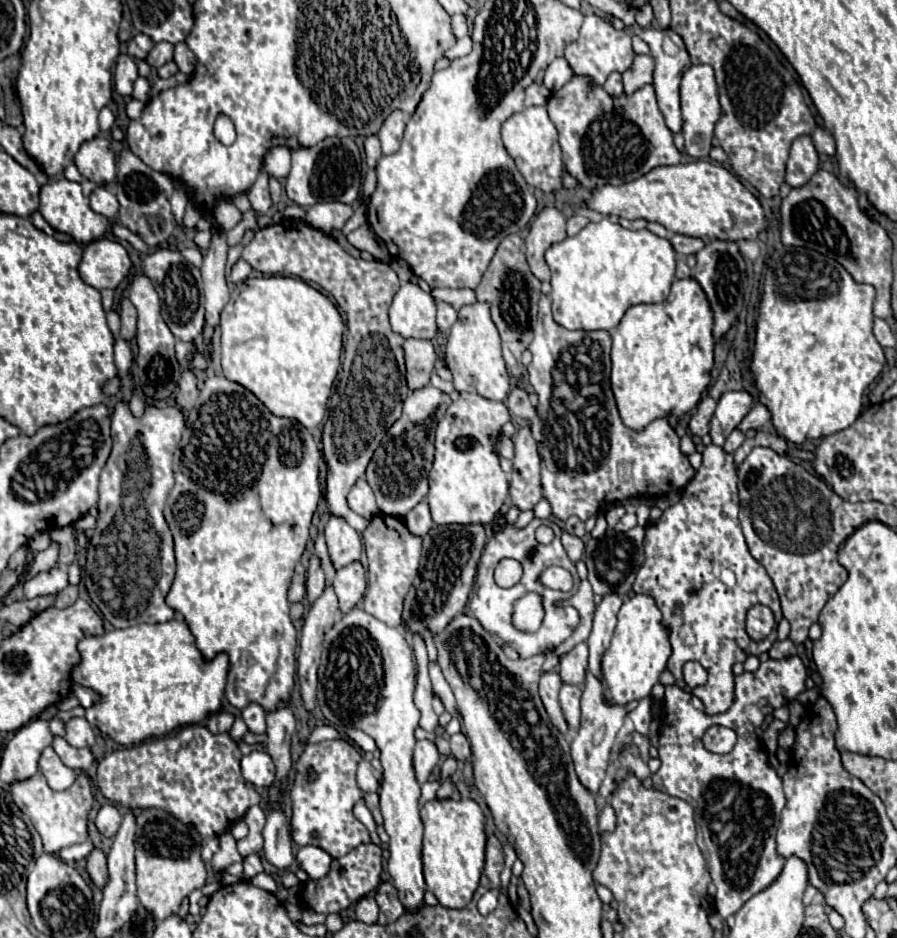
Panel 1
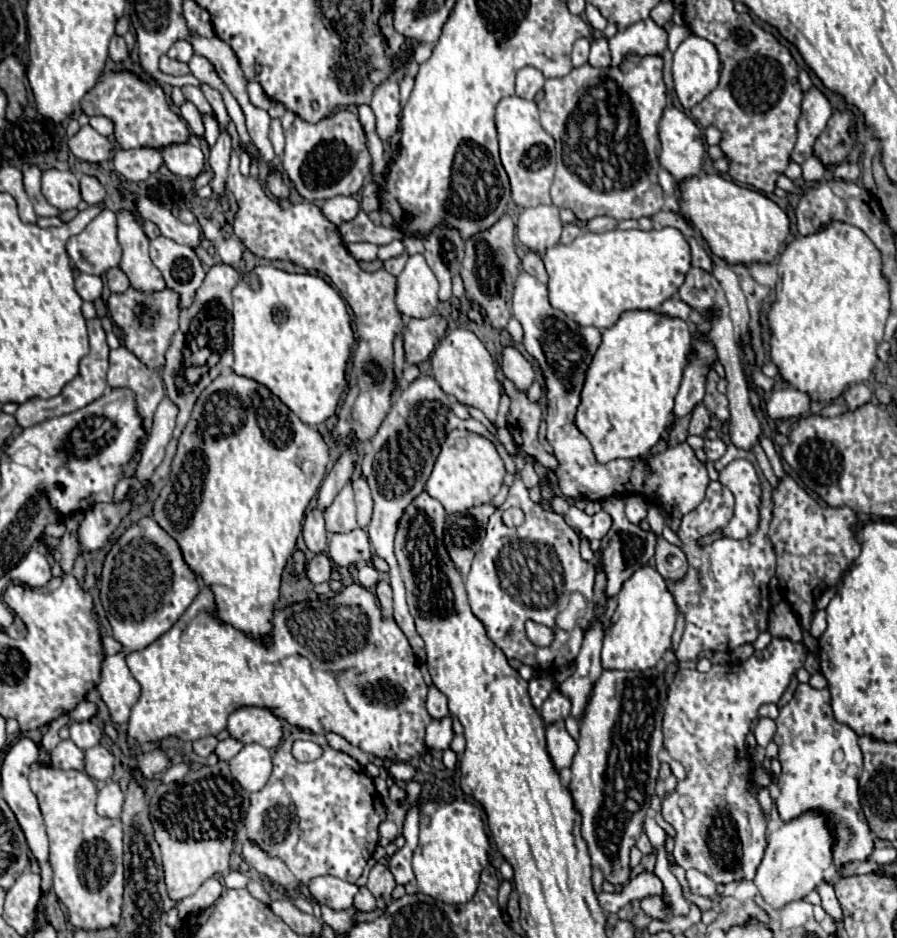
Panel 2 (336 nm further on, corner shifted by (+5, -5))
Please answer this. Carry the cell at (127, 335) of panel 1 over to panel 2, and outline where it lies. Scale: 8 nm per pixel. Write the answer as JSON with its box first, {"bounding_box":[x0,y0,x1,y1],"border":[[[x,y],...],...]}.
{"bounding_box":[106,266,130,294],"border":[[[116,266],[116,268],[110,268],[106,276],[108,276],[108,288],[110,288],[110,292],[114,292],[114,294],[122,294],[122,292],[126,292],[126,288],[130,286],[126,274],[124,274],[118,266]]]}

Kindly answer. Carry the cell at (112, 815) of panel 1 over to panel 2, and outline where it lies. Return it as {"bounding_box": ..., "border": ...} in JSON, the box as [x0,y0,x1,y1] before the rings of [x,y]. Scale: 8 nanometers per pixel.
{"bounding_box":[96,782,124,818],"border":[[[108,782],[108,784],[102,786],[100,792],[98,792],[96,812],[98,812],[100,816],[106,816],[106,818],[120,818],[122,802],[124,802],[124,794],[122,794],[118,782]]]}

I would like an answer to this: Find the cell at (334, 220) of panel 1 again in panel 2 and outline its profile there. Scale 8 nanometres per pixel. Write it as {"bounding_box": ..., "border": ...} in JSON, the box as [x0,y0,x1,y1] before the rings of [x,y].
{"bounding_box":[322,196,360,226],"border":[[[334,196],[322,204],[322,214],[336,226],[356,218],[360,206],[352,196]]]}

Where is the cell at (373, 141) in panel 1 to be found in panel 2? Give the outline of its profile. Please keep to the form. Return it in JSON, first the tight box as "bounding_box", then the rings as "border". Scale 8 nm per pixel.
{"bounding_box":[358,106,374,134],"border":[[[360,106],[358,112],[360,112],[360,122],[362,122],[364,132],[366,132],[366,134],[374,132],[374,114],[372,114],[372,110],[370,110],[368,106]]]}

